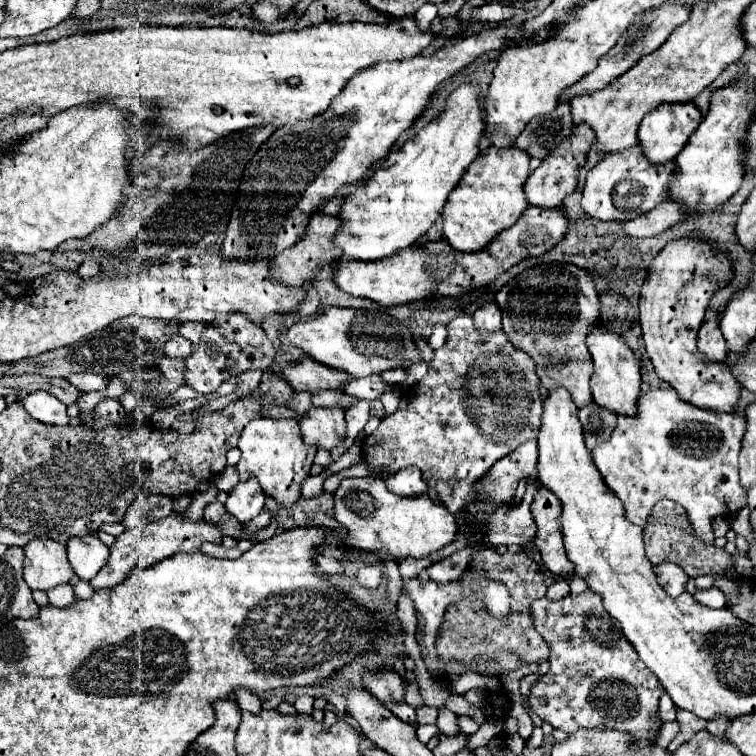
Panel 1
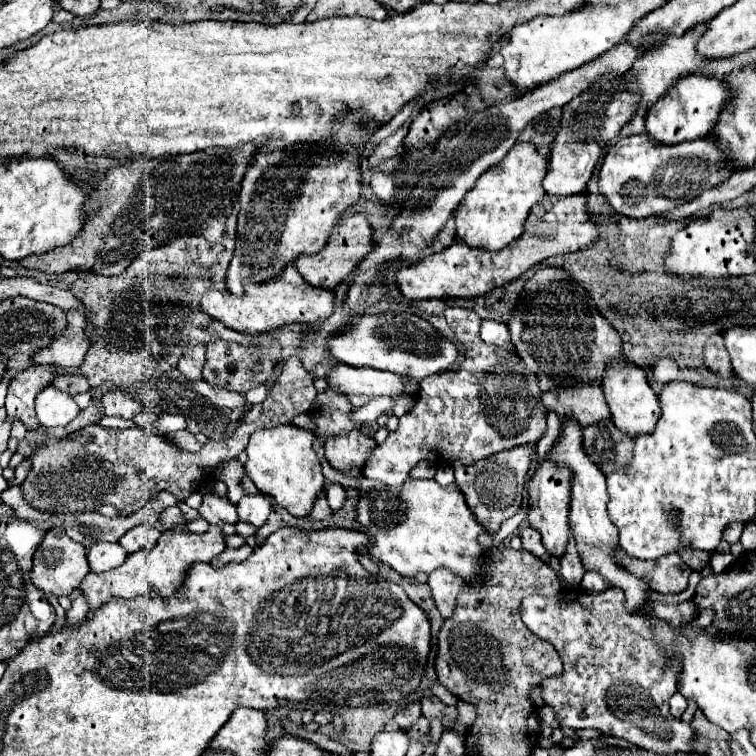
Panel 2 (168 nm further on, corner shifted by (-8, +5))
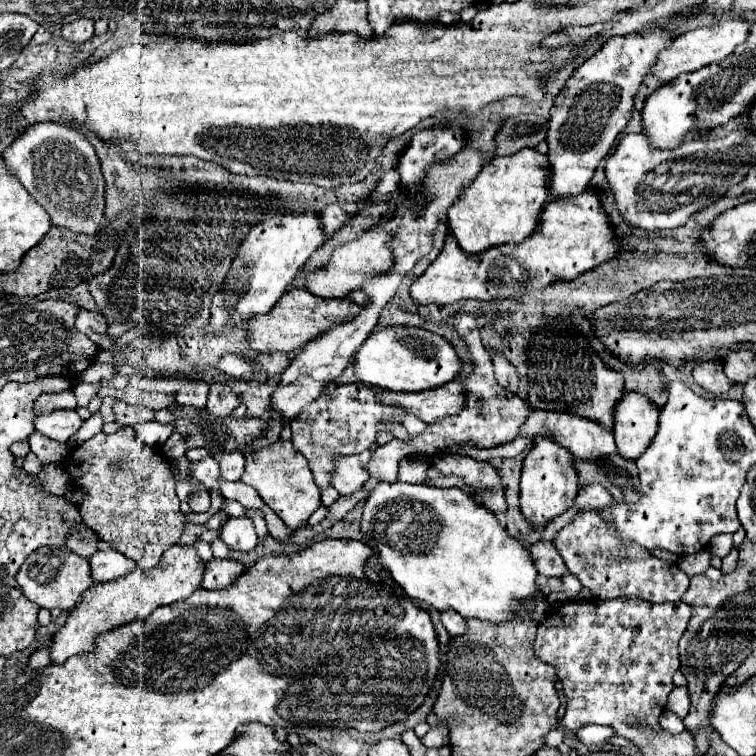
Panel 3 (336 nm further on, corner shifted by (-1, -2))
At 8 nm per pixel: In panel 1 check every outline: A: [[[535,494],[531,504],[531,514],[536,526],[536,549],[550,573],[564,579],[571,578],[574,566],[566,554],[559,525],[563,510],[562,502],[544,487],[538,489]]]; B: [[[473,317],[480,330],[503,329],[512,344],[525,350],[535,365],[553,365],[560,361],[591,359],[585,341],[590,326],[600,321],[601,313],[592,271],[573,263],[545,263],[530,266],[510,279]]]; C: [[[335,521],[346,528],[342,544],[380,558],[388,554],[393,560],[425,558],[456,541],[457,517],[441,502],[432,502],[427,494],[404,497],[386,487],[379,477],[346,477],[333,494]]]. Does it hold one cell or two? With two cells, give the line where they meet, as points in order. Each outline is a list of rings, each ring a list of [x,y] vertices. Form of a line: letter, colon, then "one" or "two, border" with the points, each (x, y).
A: one
B: two, border (494, 298), (501, 311), (502, 328)
C: one

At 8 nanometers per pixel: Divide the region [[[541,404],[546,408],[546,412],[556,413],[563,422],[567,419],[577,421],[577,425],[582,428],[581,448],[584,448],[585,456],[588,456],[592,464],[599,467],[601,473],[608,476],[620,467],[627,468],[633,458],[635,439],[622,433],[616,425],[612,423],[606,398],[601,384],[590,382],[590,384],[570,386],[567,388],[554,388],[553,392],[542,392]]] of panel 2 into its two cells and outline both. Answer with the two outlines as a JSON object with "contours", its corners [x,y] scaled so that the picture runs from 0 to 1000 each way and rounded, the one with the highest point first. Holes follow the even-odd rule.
{"contours":[[[[787,505],[717,519],[716,534],[724,546],[735,546],[742,558],[758,554],[767,566],[808,556],[796,511]]],[[[810,556],[775,563],[769,570],[769,593],[783,614],[804,630],[820,618],[829,619],[837,606],[840,581],[823,573]]]]}

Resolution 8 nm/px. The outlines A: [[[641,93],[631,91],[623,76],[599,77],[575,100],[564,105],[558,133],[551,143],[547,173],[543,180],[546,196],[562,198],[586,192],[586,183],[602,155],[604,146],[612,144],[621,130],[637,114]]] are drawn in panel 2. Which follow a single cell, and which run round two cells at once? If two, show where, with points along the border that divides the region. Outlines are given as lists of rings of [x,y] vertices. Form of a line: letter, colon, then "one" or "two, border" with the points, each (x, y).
A: one

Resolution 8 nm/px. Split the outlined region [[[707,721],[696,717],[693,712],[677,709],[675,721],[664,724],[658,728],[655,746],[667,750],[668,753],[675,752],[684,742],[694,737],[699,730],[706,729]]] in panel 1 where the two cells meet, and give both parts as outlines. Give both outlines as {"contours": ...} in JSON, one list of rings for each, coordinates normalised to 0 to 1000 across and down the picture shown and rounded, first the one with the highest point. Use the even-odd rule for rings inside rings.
{"contours":[[[[896,938],[893,955],[898,959],[898,968],[888,980],[882,989],[884,996],[893,995],[905,981],[918,975],[925,966],[934,964],[935,954],[926,948],[921,948],[917,942],[910,939]]],[[[890,954],[882,958],[878,958],[874,963],[870,963],[868,970],[868,981],[866,987],[869,989],[876,989],[876,992],[882,992],[886,980],[896,974],[898,968],[898,959],[896,955]]]]}

